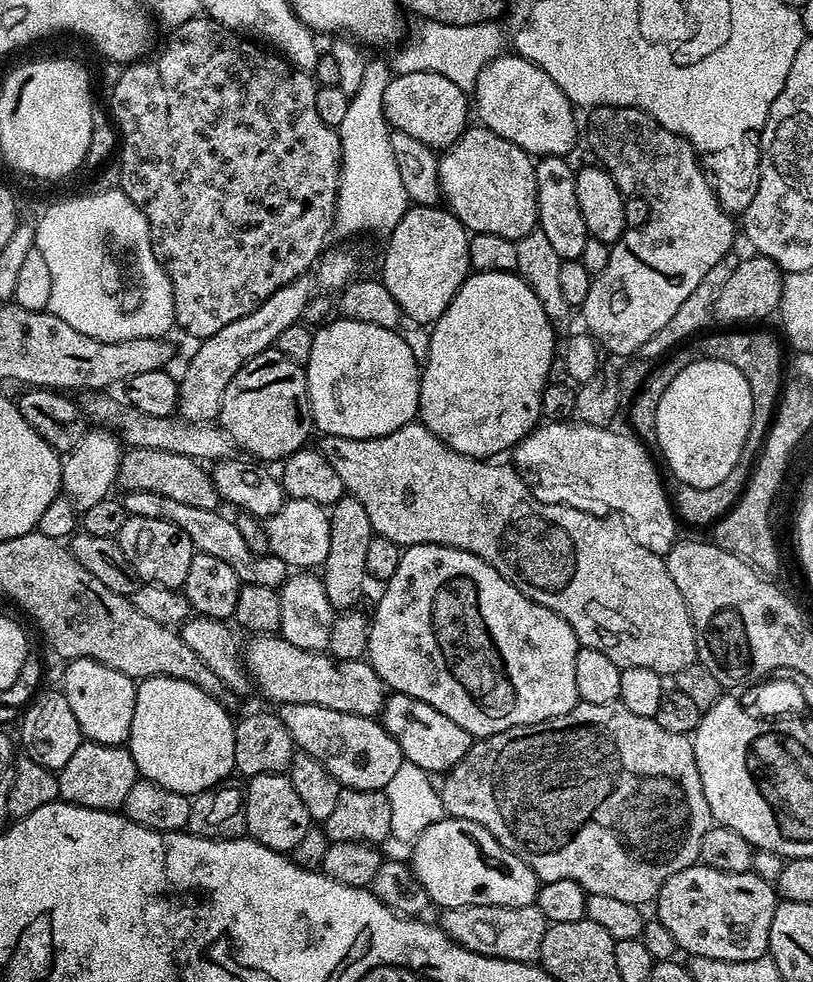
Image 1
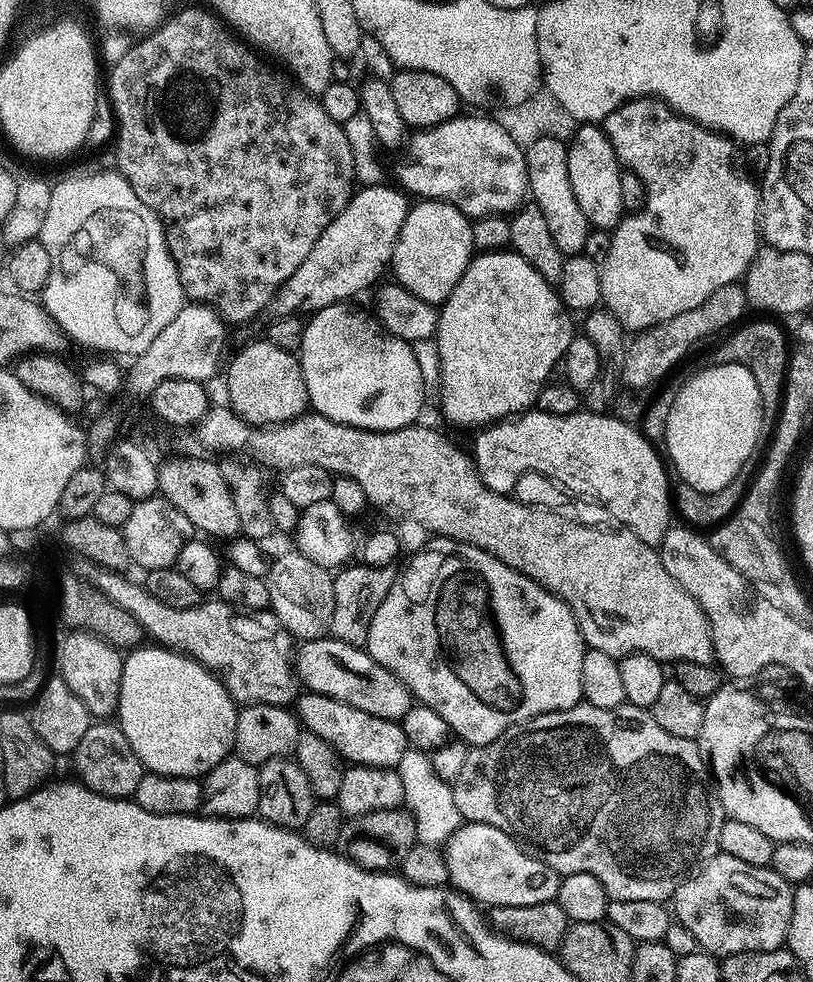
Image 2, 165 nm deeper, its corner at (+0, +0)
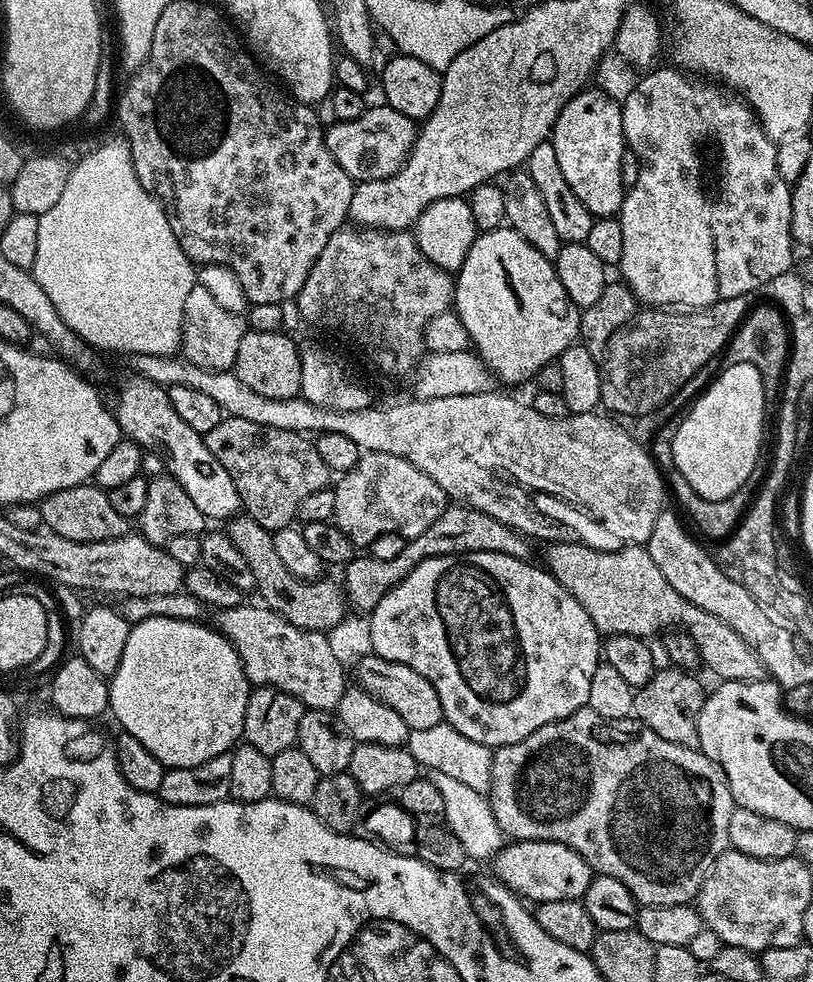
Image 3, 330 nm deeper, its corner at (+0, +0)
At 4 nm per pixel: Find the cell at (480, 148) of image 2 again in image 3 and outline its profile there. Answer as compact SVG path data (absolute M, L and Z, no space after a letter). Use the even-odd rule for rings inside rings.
M387 106L365 107L364 113L353 120L341 120L327 125L324 141L334 154L334 160L343 163L346 174L353 182L390 178L412 154L418 131L417 121L398 114Z

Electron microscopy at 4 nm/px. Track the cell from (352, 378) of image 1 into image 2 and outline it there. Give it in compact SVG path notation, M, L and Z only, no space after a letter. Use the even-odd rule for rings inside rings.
M344 302L331 304L307 317L298 359L309 405L334 422L371 432L417 423L426 385L412 345L384 331L371 315L348 307Z

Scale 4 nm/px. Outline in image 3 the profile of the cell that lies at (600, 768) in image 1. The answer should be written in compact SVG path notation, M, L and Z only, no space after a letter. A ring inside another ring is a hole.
M587 706L579 708L574 714L562 718L558 722L550 722L534 734L522 738L522 742L507 744L495 749L492 754L492 777L486 793L488 805L492 808L494 818L500 831L513 841L541 840L542 842L562 842L562 846L570 846L592 867L593 873L610 878L618 878L626 890L634 894L637 905L653 904L654 906L674 906L675 904L692 904L696 895L704 885L709 870L723 852L729 851L728 835L730 834L730 814L734 801L730 794L730 786L726 782L726 774L711 760L706 753L686 746L678 746L674 742L666 742L666 738L658 738L654 730L650 730L639 720L607 720Z

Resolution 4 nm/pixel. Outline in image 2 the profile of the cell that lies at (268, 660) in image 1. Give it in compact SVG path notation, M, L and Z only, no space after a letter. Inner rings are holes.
M333 638L306 640L299 645L294 663L298 678L307 691L366 710L366 714L374 714L374 718L400 722L414 707L414 697L408 687L386 670L386 666L374 662L372 655L363 647L347 645Z

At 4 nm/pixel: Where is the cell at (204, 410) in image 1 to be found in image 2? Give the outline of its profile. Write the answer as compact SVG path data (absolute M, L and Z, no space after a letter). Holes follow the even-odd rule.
M383 183L364 186L353 191L352 199L346 207L337 214L334 222L322 230L318 242L314 242L314 250L306 254L306 262L290 274L290 278L281 286L276 294L275 303L284 304L283 311L288 314L311 314L322 310L331 304L351 301L351 296L356 296L359 292L364 292L392 263L392 251L398 242L398 234L402 230L402 222L406 222L406 214L410 207L410 200L399 187L384 188Z

